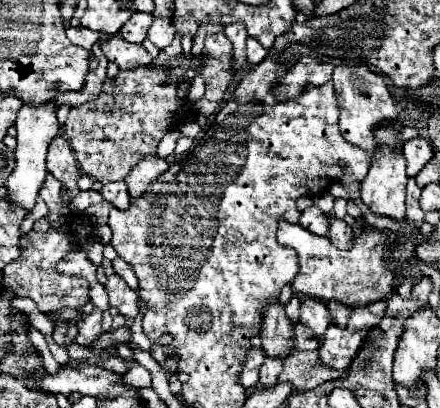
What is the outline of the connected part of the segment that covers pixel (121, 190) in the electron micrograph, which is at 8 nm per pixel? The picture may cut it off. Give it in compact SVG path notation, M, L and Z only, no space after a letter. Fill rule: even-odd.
M117 180L117 182L109 182L103 186L101 190L103 198L107 202L111 202L115 208L121 208L121 210L127 210L129 204L131 204L131 196L129 196L129 190L127 190L127 184L125 180Z

